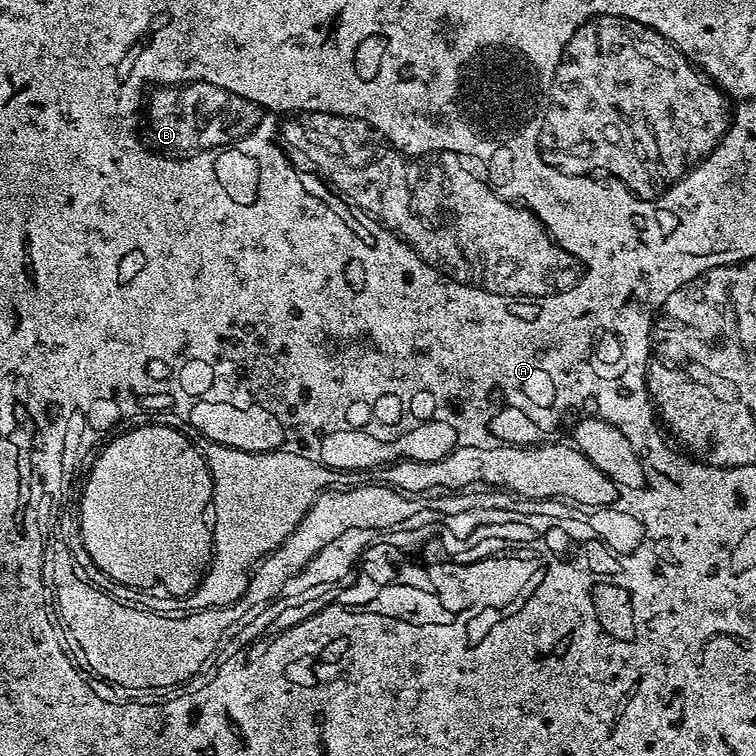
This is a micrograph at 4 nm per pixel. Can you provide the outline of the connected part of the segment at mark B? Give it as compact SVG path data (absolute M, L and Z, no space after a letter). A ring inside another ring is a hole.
M144 80L144 84L140 84L140 101L136 103L136 141L140 144L140 148L144 148L147 156L153 156L155 160L172 160L172 164L185 164L196 160L200 156L220 156L220 84L216 84L216 80Z

